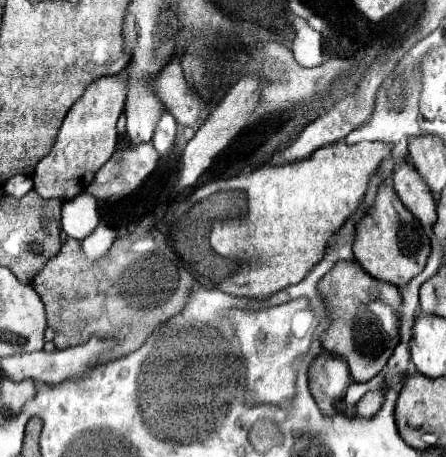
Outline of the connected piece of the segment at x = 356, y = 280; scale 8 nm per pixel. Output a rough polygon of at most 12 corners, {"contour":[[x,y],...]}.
{"contour":[[339,261],[321,279],[333,325],[325,351],[371,381],[397,341],[371,301],[399,309],[399,289]]}

